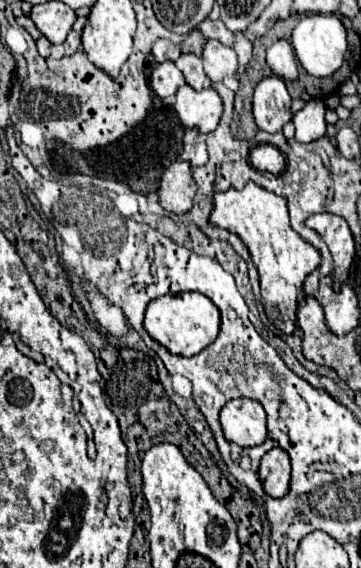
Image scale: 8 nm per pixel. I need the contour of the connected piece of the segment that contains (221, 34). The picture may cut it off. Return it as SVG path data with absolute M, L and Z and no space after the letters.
M205 18L197 28L201 30L201 34L203 34L207 40L215 38L215 40L219 40L219 42L225 44L225 46L233 46L233 42L235 42L235 36L225 28L225 24L223 24L221 20L215 20L215 22L213 22L213 20Z

